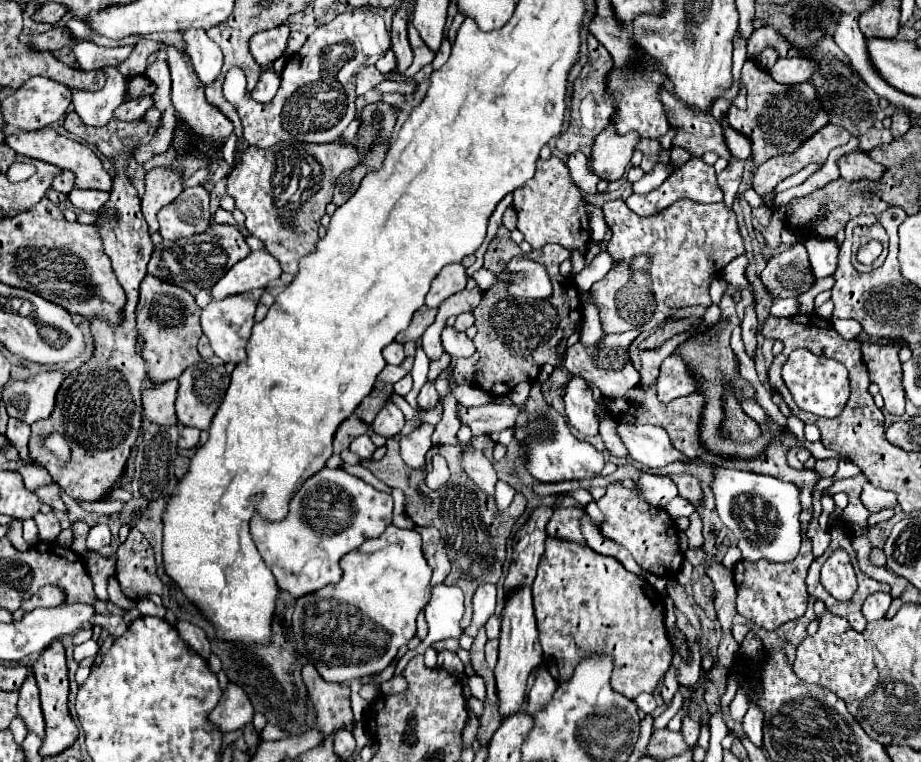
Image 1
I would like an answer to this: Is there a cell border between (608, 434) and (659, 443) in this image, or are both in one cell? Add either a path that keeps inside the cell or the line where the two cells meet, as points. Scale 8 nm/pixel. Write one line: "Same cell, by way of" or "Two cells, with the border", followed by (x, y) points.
Two cells, with the border (614, 421), (616, 423), (616, 433), (620, 435), (622, 443), (628, 448), (629, 455)

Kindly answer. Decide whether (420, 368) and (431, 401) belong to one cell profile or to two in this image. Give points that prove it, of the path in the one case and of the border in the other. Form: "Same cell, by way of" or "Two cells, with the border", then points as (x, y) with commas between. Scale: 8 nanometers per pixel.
Two cells, with the border (420, 410), (417, 398), (420, 393), (420, 389), (422, 389), (422, 387), (427, 382), (429, 382)

